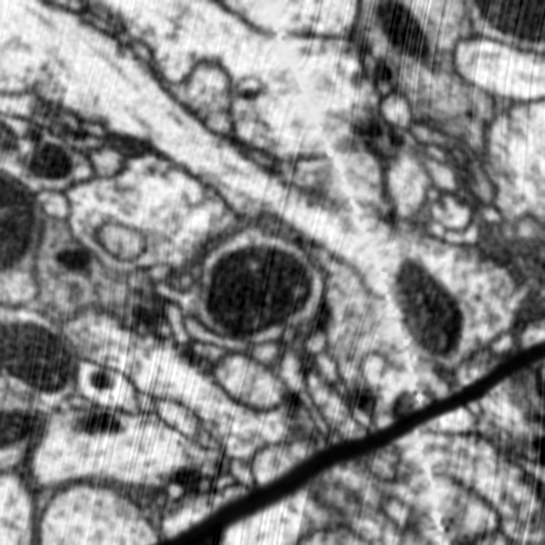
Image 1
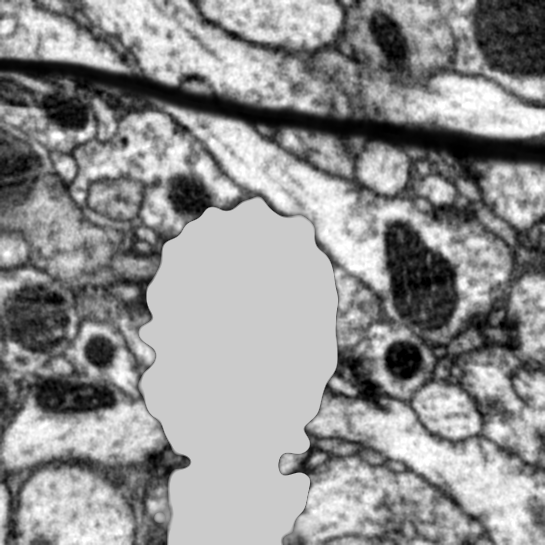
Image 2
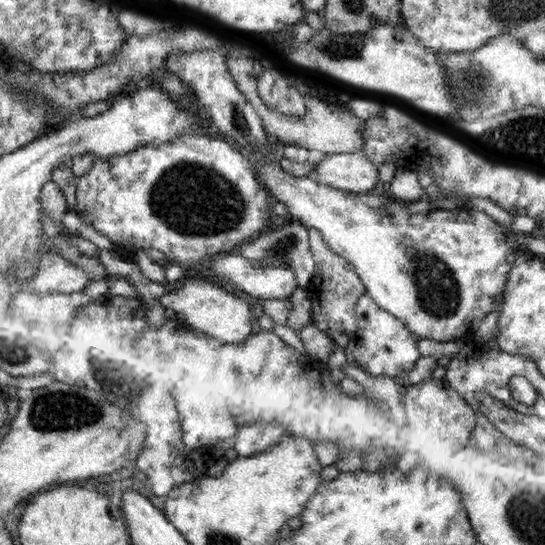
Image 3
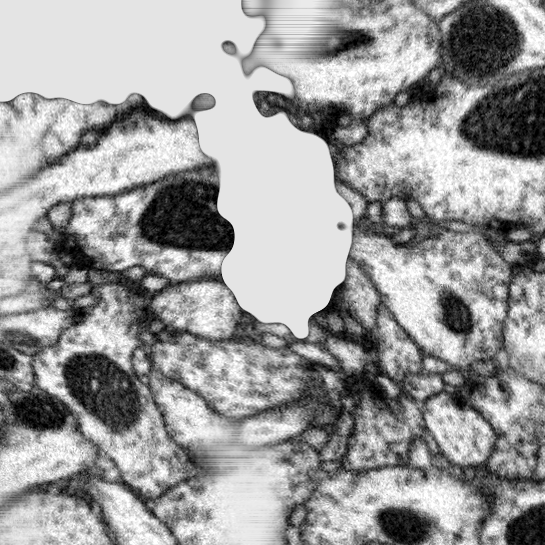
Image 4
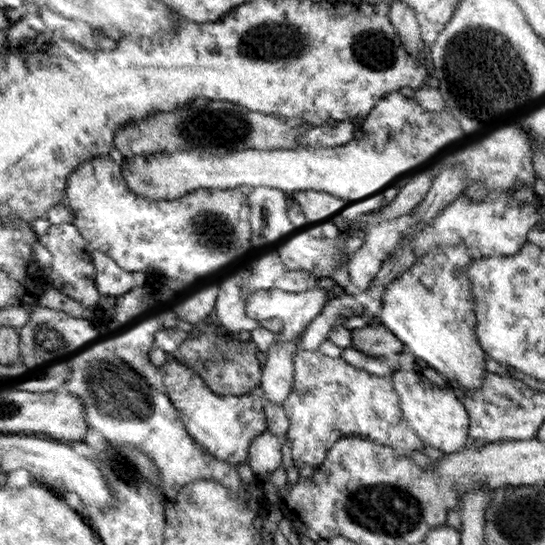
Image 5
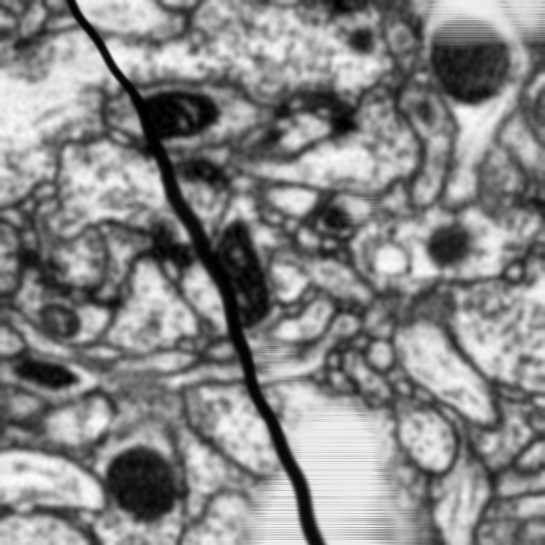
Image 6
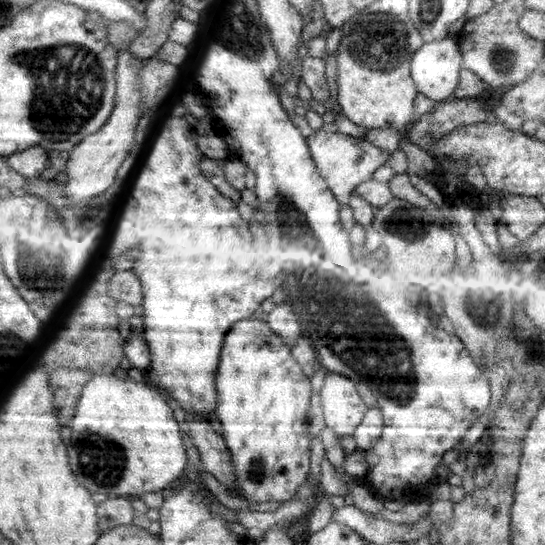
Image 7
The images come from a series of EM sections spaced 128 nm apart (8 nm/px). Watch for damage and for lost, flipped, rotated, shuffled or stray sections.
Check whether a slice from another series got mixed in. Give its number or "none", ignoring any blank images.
7

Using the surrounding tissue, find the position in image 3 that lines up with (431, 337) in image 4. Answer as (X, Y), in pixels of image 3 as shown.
(414, 319)

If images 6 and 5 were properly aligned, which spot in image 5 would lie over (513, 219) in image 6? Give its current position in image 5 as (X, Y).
(509, 195)

